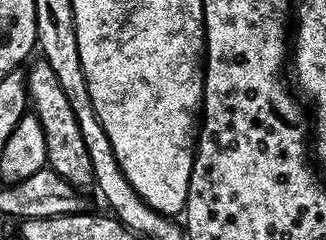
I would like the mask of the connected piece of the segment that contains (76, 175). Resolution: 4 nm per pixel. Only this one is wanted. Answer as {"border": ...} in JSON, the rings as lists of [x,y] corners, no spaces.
{"border":[[[43,58],[37,59],[37,64],[27,69],[27,83],[31,111],[38,122],[42,122],[42,132],[46,134],[47,167],[53,168],[63,180],[74,187],[87,189],[87,184],[89,187],[93,183],[90,154],[82,139],[82,130],[78,130],[78,118],[74,118],[74,110],[70,110],[70,102],[66,99],[66,94],[62,94],[62,86],[58,86],[54,70],[50,70]]]}

